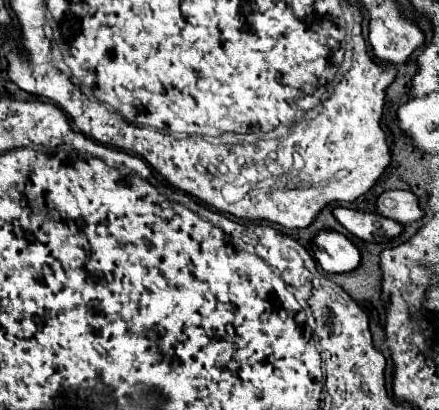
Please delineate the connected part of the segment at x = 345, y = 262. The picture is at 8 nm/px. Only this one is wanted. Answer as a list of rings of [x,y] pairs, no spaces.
[[[319,230],[313,242],[321,246],[315,258],[325,272],[351,272],[359,266],[359,250],[347,236],[335,230]]]

